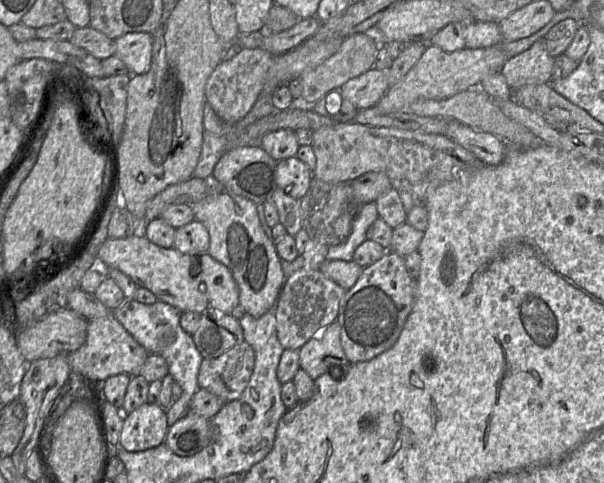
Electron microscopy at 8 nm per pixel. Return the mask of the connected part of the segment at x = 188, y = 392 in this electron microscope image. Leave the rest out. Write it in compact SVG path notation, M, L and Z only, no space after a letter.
M126 299L120 307L112 312L128 333L149 354L160 355L166 360L168 374L181 386L181 397L166 410L168 427L172 426L190 410L191 399L199 389L197 377L203 360L195 346L192 335L186 333L180 325L181 311L160 300L147 305L136 299Z

